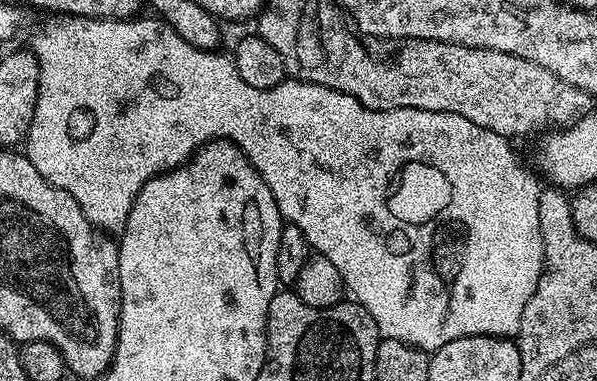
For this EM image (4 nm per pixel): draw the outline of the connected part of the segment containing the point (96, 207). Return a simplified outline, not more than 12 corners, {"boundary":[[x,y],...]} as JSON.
{"boundary":[[51,18],[25,154],[122,233],[230,140],[382,339],[518,337],[541,183],[162,20]]}

